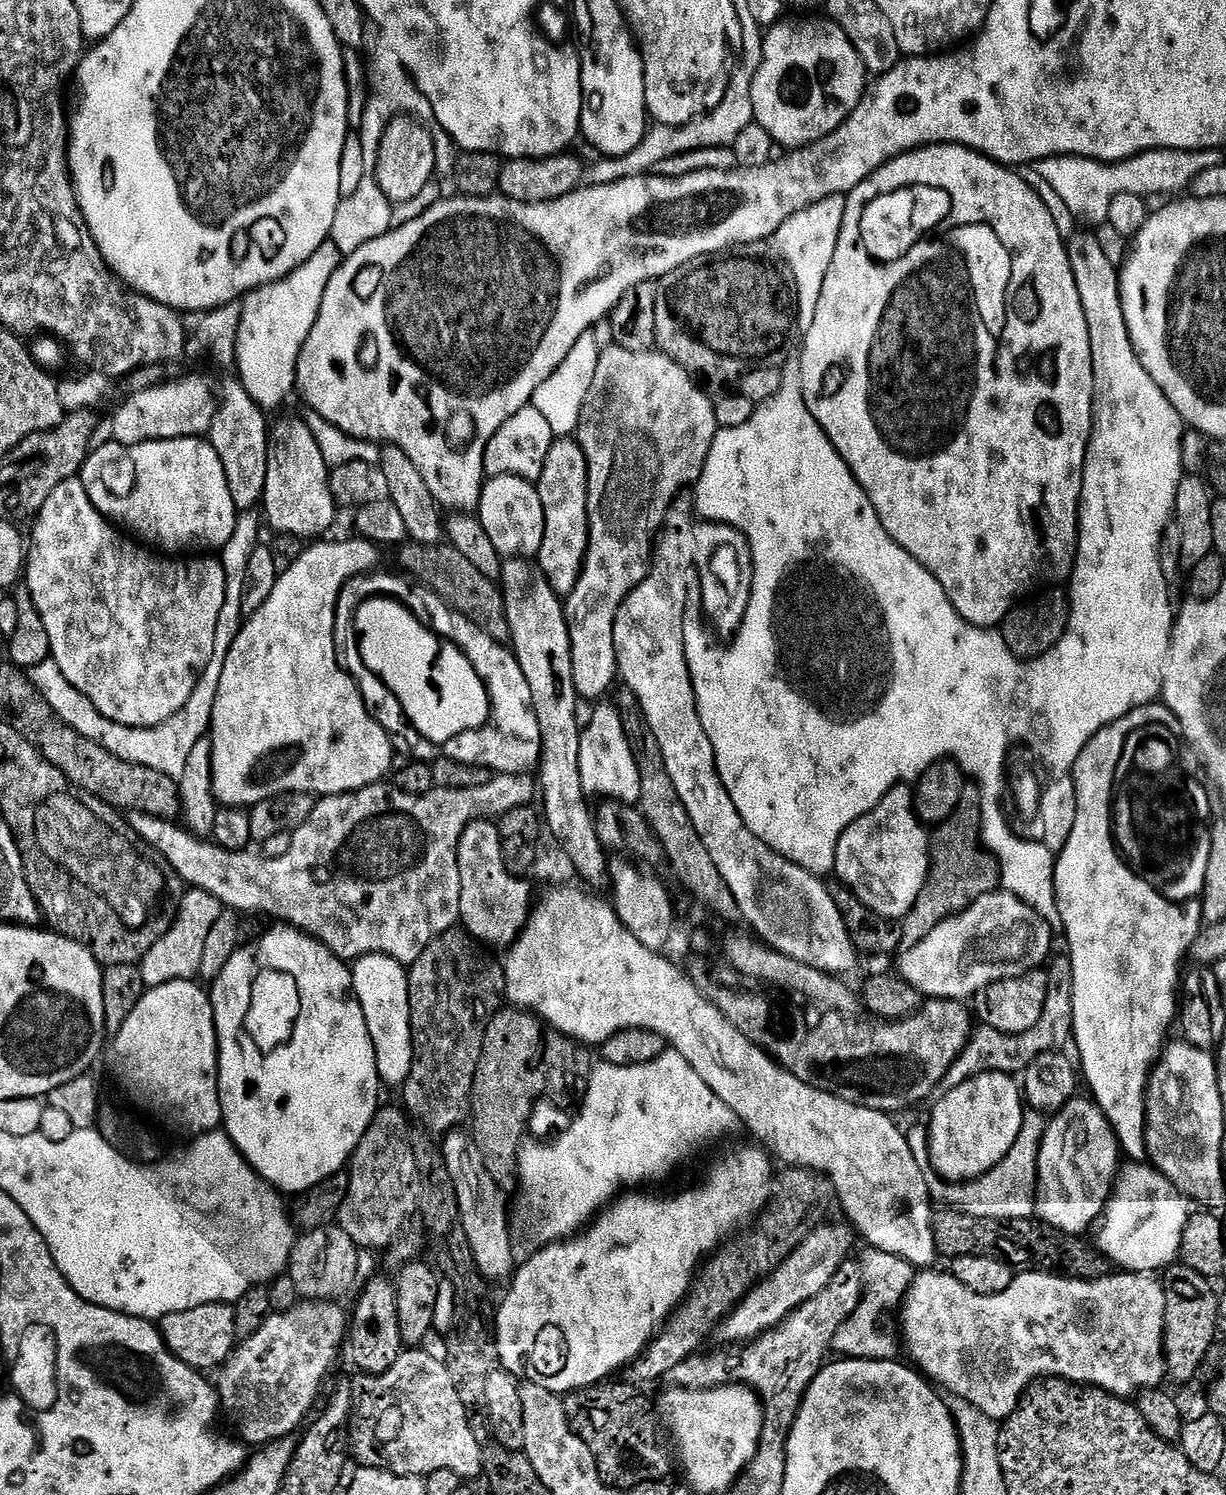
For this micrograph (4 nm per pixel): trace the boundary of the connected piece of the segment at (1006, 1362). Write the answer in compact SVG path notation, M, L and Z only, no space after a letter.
M920 1270L916 1272L912 1277L912 1284L909 1285L908 1292L904 1295L904 1302L898 1309L901 1336L899 1339L902 1341L903 1351L904 1348L908 1351L909 1358L907 1357L907 1359L933 1385L941 1384L949 1392L949 1397L965 1400L970 1406L982 1410L982 1414L990 1414L990 1418L994 1418L997 1422L1007 1420L1020 1404L1021 1396L1033 1384L1045 1378L1067 1380L1069 1384L1100 1388L1104 1392L1109 1392L1111 1396L1121 1398L1131 1397L1145 1388L1159 1388L1165 1383L1164 1318L1166 1316L1166 1298L1163 1297L1161 1281L1151 1275L1124 1272L1116 1274L1120 1276L1104 1276L1101 1280L1087 1280L1087 1278L1071 1280L1062 1274L1021 1271L1019 1274L1013 1275L1010 1286L1006 1290L993 1296L983 1296L966 1290L966 1286L962 1286L962 1282L958 1282L958 1278L954 1278L947 1271L936 1271Z

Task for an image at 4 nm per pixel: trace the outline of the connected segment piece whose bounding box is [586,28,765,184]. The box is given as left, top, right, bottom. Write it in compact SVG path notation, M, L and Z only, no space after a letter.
M738 28L738 38L740 39L740 61L737 64L735 61L728 77L726 94L714 110L682 126L656 124L649 127L642 142L638 142L638 146L634 146L634 150L630 150L625 156L609 156L597 159L597 164L589 163L586 168L587 183L609 184L618 182L622 178L643 176L651 173L652 168L658 166L658 162L699 148L731 148L734 138L738 138L738 134L742 134L745 125L753 123L756 118L752 101L752 83L758 74L758 66L762 62L765 33L762 30Z

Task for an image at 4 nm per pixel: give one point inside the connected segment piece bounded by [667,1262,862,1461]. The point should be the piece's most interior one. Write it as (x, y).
(784, 1360)

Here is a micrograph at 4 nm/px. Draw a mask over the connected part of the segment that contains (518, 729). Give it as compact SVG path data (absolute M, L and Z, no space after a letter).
M433 595L432 613L427 613L427 625L442 633L443 639L453 639L459 649L467 655L474 666L474 673L482 680L488 695L488 717L482 726L474 730L466 730L462 734L449 738L448 741L435 745L437 755L446 758L454 758L458 762L466 762L474 766L482 766L493 774L497 773L531 773L540 762L540 731L538 720L532 709L530 698L530 686L526 686L526 676L522 674L522 666L518 666L516 655L512 653L511 647L505 646L501 641L490 638L474 622L470 622L460 612L453 610L441 596Z

